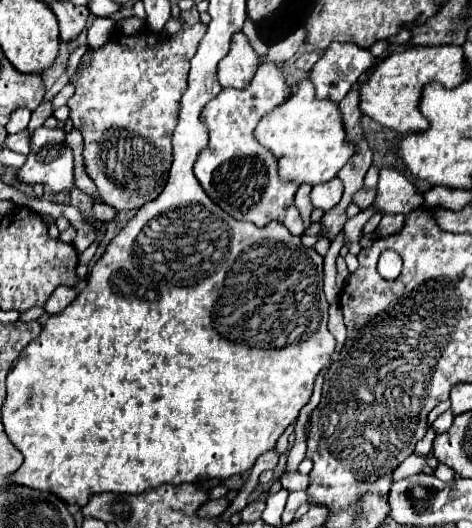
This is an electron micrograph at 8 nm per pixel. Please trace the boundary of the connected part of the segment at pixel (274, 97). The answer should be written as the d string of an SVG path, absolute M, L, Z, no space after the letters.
M274 64L258 68L252 84L244 90L226 88L212 98L202 112L202 120L208 128L208 146L200 152L194 174L202 184L204 192L236 220L248 220L258 226L266 226L272 220L282 222L292 234L302 234L304 224L294 206L294 194L298 184L288 184L278 178L278 164L270 150L254 140L254 128L262 114L282 104L288 96L288 84Z

